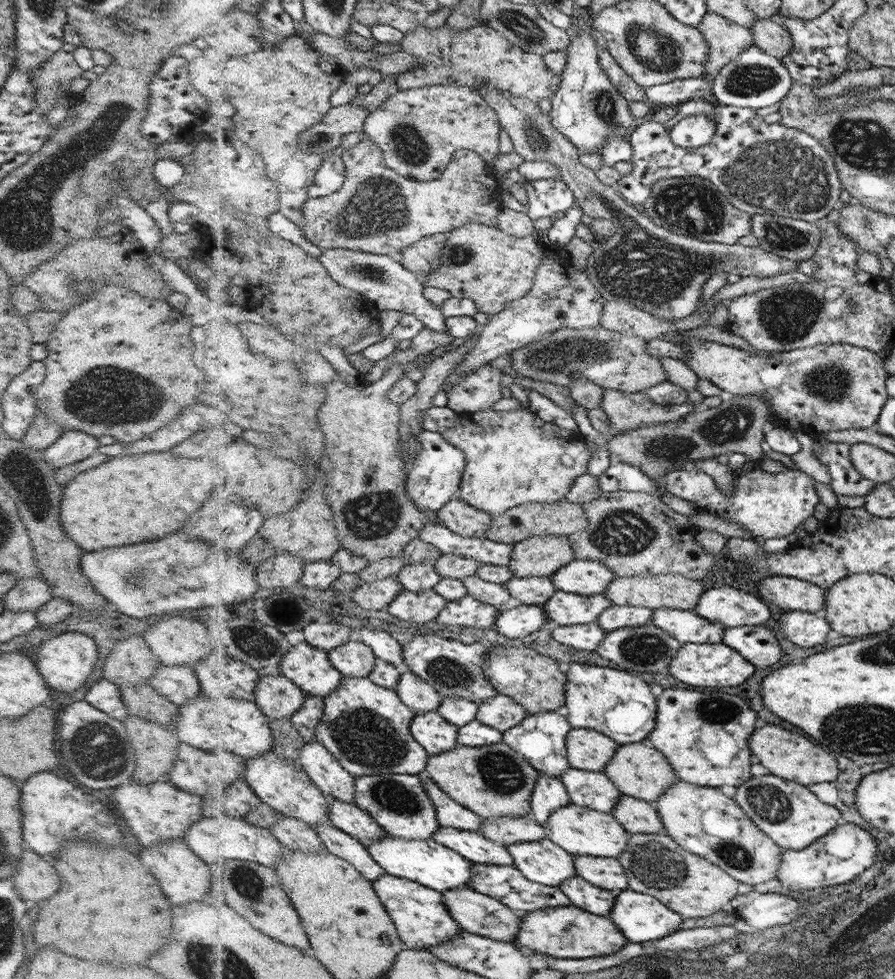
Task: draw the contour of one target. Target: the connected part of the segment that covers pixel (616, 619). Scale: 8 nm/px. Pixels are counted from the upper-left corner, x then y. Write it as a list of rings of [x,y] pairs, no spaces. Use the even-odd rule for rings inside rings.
[[[612,605],[601,614],[597,623],[609,633],[624,627],[648,625],[653,620],[653,614],[650,608]]]

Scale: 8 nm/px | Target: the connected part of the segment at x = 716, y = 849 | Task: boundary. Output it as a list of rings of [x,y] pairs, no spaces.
[[[688,782],[671,786],[653,805],[661,815],[665,833],[692,854],[717,863],[737,881],[750,884],[776,879],[781,868],[782,848],[762,831],[745,810],[719,788],[704,788]]]

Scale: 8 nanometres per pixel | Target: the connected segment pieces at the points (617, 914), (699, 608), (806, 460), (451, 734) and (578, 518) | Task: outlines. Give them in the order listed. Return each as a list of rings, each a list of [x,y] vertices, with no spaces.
[[[629,888],[617,892],[615,905],[608,917],[622,930],[630,943],[658,940],[669,936],[669,934],[679,930],[678,926],[683,921],[683,917],[671,907],[667,907],[665,903],[649,896],[649,894],[642,894],[641,891],[630,890]]]
[[[724,585],[706,588],[693,612],[725,628],[756,626],[776,618],[776,611],[752,593]]]
[[[794,431],[793,433],[801,447],[800,452],[792,455],[792,459],[797,464],[797,467],[800,468],[800,471],[810,474],[816,481],[830,484],[832,478],[830,478],[828,468],[813,455],[816,438],[802,431]]]
[[[438,711],[418,713],[413,719],[413,737],[429,750],[430,756],[450,752],[460,744],[460,726]]]
[[[565,499],[558,502],[526,503],[510,508],[504,514],[493,518],[492,525],[486,530],[486,539],[505,542],[511,546],[522,539],[534,535],[570,535],[583,531],[589,525],[589,519],[580,504],[568,502]]]

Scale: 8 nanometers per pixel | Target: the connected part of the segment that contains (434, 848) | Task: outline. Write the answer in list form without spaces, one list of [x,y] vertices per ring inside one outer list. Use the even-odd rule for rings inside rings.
[[[387,834],[385,838],[379,838],[368,848],[372,856],[386,868],[389,874],[409,878],[440,892],[466,887],[473,878],[473,863],[465,855],[452,850],[449,846],[444,846],[436,839],[412,840]]]

